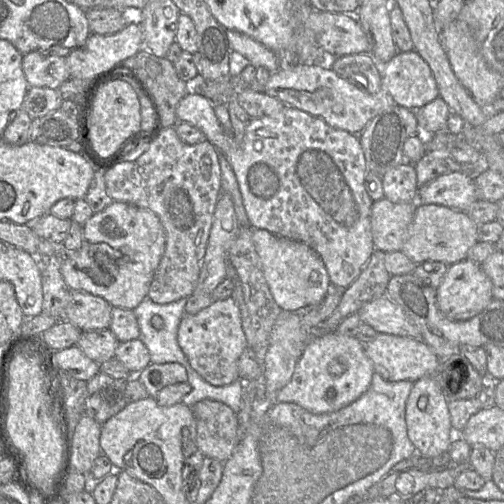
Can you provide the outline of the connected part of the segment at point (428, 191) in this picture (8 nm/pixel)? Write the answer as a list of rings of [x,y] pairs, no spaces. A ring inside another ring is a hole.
[[[453,172],[437,177],[419,187],[417,203],[445,206],[461,212],[467,212],[477,201],[474,178]]]

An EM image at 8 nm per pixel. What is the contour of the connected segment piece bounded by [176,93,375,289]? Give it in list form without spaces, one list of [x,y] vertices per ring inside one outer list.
[[[196,93],[182,98],[176,116],[178,122],[188,122],[200,129],[228,160],[239,185],[248,223],[253,229],[265,229],[307,244],[322,259],[332,286],[346,289],[354,282],[375,250],[370,224],[374,201],[364,185],[368,169],[358,134],[336,129],[320,118],[286,105],[276,116],[250,119],[242,142],[237,142],[222,128],[213,103]]]

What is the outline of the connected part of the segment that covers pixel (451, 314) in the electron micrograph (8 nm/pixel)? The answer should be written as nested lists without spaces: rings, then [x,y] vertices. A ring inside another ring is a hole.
[[[463,260],[449,265],[437,290],[437,305],[441,313],[451,321],[465,321],[483,311],[494,299],[493,284],[480,263]]]

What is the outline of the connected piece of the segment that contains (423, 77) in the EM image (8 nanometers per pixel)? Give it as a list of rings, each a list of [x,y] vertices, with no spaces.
[[[400,52],[381,67],[381,81],[392,103],[412,111],[439,97],[439,90],[426,61],[416,52]]]

